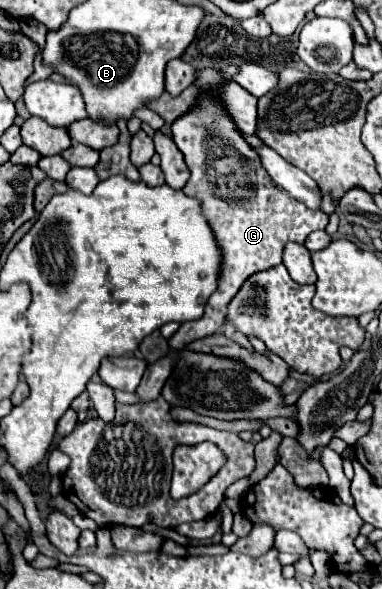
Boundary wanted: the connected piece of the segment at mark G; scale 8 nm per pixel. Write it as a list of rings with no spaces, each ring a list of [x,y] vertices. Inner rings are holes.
[[[203,95],[199,105],[191,113],[179,117],[171,129],[173,141],[185,155],[185,163],[191,171],[183,193],[193,195],[201,201],[203,213],[207,221],[211,221],[211,229],[223,251],[223,267],[219,289],[211,295],[205,307],[205,315],[197,321],[183,323],[179,331],[169,339],[169,355],[147,367],[141,385],[137,387],[137,395],[143,401],[153,401],[161,395],[161,389],[171,375],[175,361],[179,361],[179,349],[185,349],[191,341],[197,341],[199,337],[209,337],[223,327],[231,297],[235,297],[235,293],[243,287],[243,281],[247,281],[251,273],[259,273],[263,269],[279,265],[285,243],[303,243],[309,233],[325,229],[329,221],[325,213],[307,209],[303,203],[291,199],[285,189],[279,189],[279,185],[275,185],[267,171],[263,171],[257,153],[241,137],[235,123],[227,117],[227,113],[213,97]],[[205,163],[219,163],[221,169],[215,169],[211,173],[207,171],[205,177]]]

